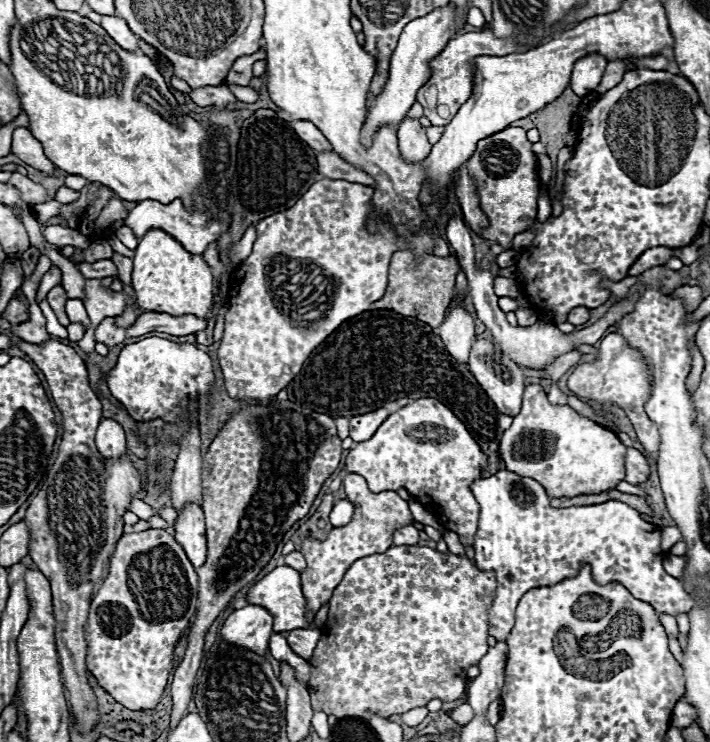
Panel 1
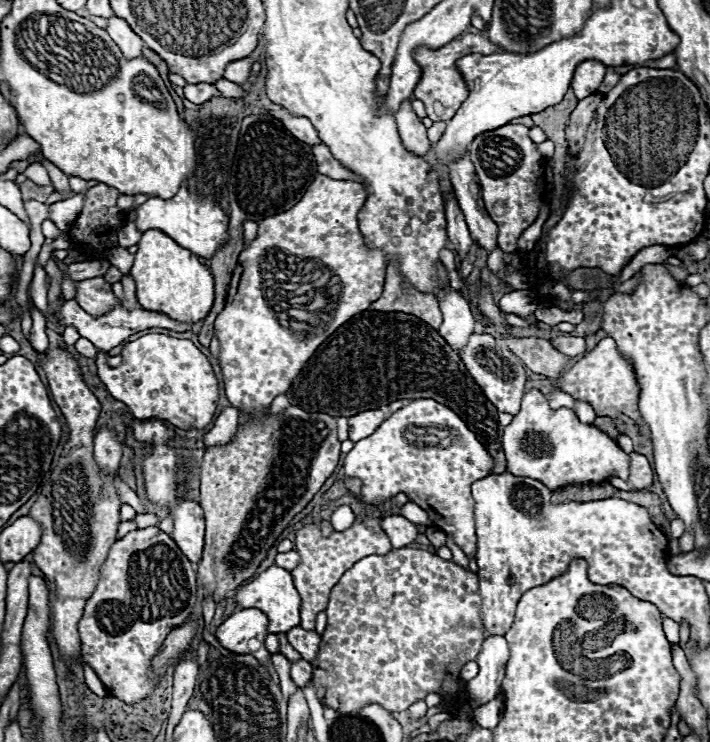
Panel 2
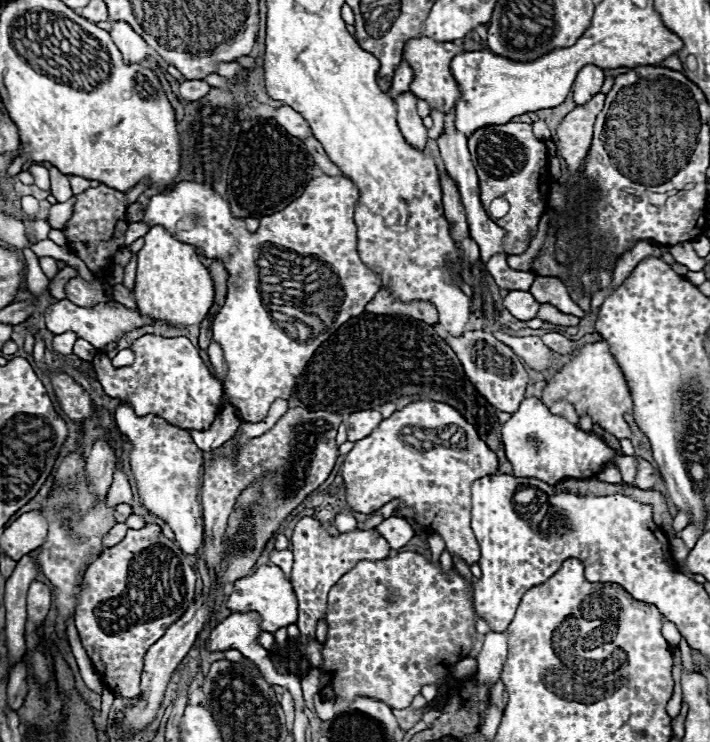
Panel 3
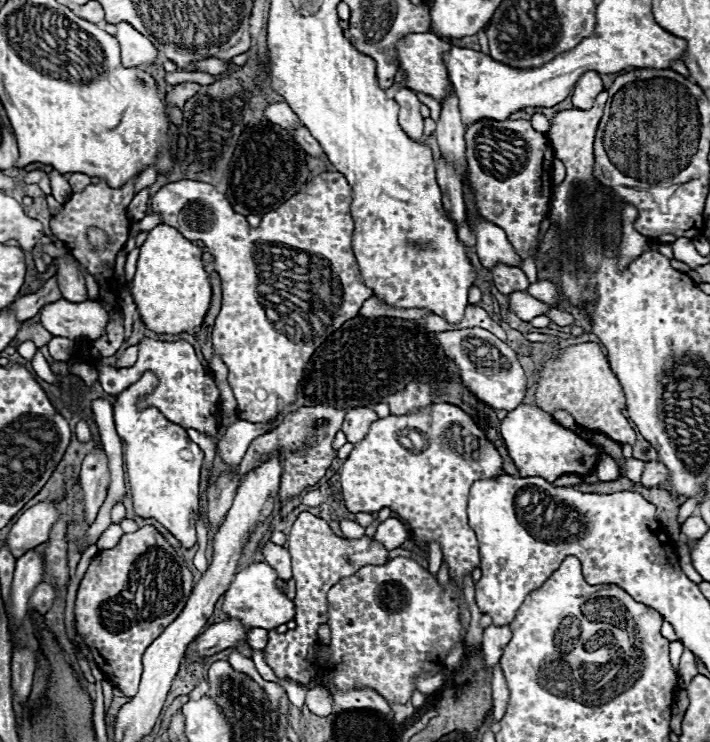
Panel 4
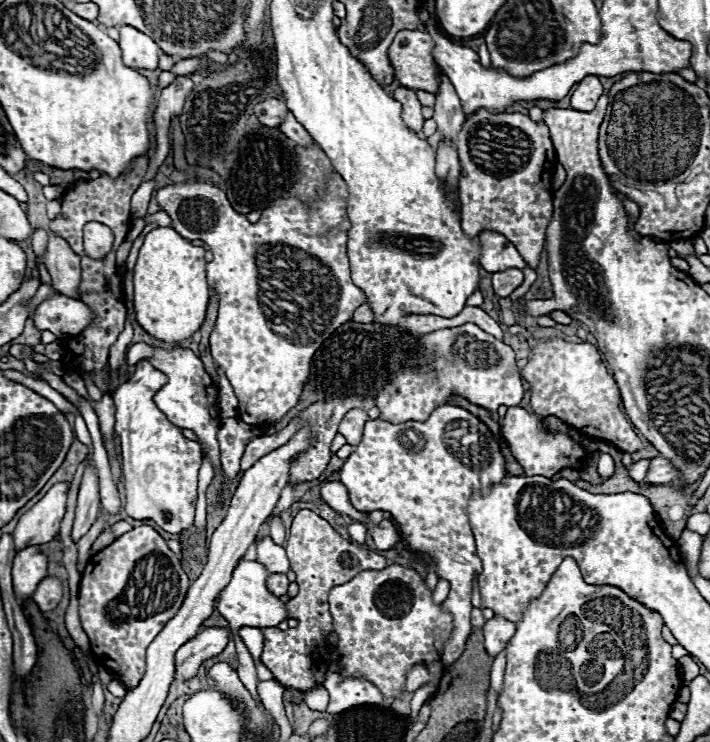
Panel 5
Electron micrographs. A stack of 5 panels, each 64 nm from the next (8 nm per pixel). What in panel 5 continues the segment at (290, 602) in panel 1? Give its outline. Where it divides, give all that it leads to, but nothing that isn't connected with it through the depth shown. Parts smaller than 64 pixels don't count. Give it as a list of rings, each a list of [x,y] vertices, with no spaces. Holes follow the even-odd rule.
[[[240,560],[238,566],[234,568],[234,574],[232,574],[232,580],[230,584],[220,592],[218,596],[218,610],[220,614],[228,620],[230,628],[236,632],[238,628],[242,626],[252,626],[252,628],[274,628],[278,626],[280,622],[288,620],[288,612],[286,612],[286,606],[284,602],[274,596],[268,586],[266,586],[266,580],[268,580],[270,572],[264,568],[264,564],[260,562],[252,562],[252,560]]]

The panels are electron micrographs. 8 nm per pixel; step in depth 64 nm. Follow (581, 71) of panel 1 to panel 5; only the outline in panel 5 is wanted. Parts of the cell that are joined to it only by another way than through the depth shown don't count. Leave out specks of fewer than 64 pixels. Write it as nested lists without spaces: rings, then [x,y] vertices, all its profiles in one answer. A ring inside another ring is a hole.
[[[590,74],[584,80],[580,80],[578,88],[572,92],[572,108],[582,110],[582,112],[590,112],[590,110],[594,110],[600,94],[604,94],[602,84],[600,84],[598,76]]]

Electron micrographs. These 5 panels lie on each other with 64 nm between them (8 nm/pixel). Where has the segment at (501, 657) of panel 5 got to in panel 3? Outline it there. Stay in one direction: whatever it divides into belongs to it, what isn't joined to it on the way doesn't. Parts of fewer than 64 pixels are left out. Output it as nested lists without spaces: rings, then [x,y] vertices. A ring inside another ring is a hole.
[[[496,682],[496,686],[492,688],[492,694],[490,694],[490,700],[498,706],[498,710],[504,710],[504,706],[508,702],[508,692],[502,682]]]

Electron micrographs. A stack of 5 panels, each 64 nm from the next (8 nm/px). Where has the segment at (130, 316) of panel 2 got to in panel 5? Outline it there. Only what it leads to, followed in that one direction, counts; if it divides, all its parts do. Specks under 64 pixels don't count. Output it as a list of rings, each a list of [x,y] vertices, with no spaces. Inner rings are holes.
[[[56,294],[36,308],[32,320],[38,330],[48,330],[58,338],[68,338],[84,332],[84,328],[96,320],[96,314],[80,300]]]

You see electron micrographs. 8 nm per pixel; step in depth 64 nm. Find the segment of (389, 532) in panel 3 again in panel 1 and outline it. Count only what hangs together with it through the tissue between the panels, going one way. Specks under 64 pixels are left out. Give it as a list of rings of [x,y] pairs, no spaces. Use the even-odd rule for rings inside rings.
[[[408,524],[394,532],[394,544],[418,544],[418,540],[420,540],[420,536],[418,536],[418,530],[414,528],[414,524]]]

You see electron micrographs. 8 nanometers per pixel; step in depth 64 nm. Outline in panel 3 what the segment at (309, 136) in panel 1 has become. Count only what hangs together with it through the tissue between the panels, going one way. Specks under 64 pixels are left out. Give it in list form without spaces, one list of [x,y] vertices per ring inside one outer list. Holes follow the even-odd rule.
[[[288,106],[278,108],[274,118],[276,118],[276,122],[278,122],[286,132],[290,132],[292,136],[296,136],[296,138],[300,138],[300,140],[306,140],[308,136],[312,136],[312,130],[308,128],[308,122],[306,122],[298,112],[294,112],[294,110],[288,108]]]

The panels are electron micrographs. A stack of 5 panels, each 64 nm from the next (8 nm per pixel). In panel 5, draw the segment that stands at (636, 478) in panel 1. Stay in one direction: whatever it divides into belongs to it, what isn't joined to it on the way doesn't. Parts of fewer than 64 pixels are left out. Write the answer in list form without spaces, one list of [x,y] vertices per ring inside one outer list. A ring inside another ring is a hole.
[[[658,456],[658,458],[650,460],[650,470],[648,470],[644,482],[646,484],[668,484],[674,478],[678,478],[678,472],[674,470],[674,466],[666,458]]]

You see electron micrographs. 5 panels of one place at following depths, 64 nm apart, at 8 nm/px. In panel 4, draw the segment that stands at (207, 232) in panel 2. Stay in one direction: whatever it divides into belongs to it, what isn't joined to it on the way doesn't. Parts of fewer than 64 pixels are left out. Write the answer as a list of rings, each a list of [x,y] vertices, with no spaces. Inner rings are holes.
[[[324,172],[312,178],[304,192],[264,214],[258,228],[250,228],[246,218],[232,210],[228,198],[206,182],[178,180],[162,186],[160,192],[150,198],[152,214],[160,214],[162,222],[176,228],[186,240],[204,242],[204,248],[216,256],[216,264],[210,264],[210,272],[216,270],[222,278],[222,310],[214,322],[212,344],[228,366],[228,384],[240,410],[238,418],[246,422],[268,422],[278,416],[282,408],[292,404],[314,350],[346,320],[358,316],[364,300],[372,298],[372,288],[360,280],[358,262],[352,252],[354,222],[350,202],[352,186],[340,172]]]

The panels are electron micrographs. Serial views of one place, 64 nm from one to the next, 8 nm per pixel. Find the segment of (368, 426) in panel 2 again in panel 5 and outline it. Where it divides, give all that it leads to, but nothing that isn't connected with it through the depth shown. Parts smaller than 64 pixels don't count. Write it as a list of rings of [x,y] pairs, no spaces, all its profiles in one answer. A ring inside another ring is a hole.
[[[352,408],[352,410],[344,416],[344,420],[340,422],[338,432],[346,438],[348,444],[356,446],[356,444],[360,444],[360,436],[364,434],[364,424],[366,424],[368,420],[370,420],[370,418],[368,418],[366,410],[362,410],[362,408]]]

